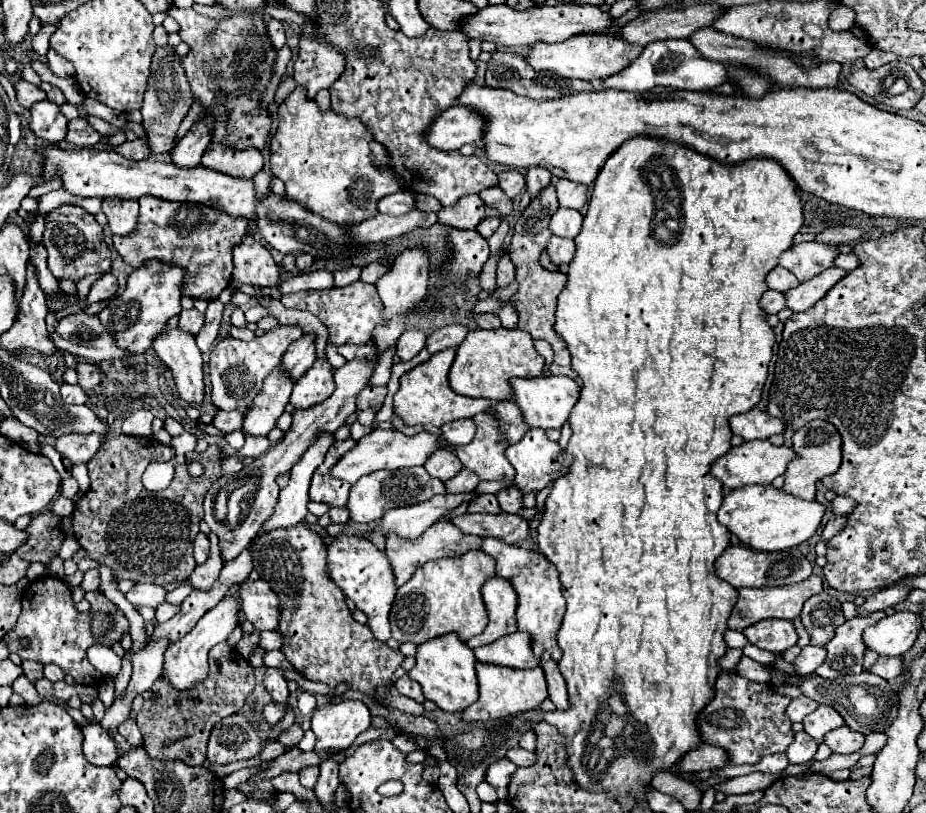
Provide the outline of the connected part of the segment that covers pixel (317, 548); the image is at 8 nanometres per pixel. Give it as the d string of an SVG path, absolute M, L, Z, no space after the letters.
M297 523L289 529L277 529L259 537L253 545L255 569L273 585L281 597L281 651L291 665L309 681L321 681L331 687L347 681L351 689L373 697L373 689L389 685L395 669L405 655L393 651L387 643L377 641L367 625L357 623L347 605L345 595L325 577L325 545L321 537Z

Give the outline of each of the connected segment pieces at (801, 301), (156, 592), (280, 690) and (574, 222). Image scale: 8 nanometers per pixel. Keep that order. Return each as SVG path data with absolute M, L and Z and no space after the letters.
M831 267L827 269L825 273L797 285L795 289L789 289L787 291L787 307L793 309L793 311L805 311L809 307L813 307L819 299L825 297L825 293L837 283L841 281L843 277L847 275L845 269L839 269L839 267Z
M137 583L129 593L127 599L133 605L151 605L157 607L159 603L165 601L167 591L161 585L149 585L149 583Z
M269 667L269 669L265 671L263 685L265 685L265 689L269 691L269 695L273 697L275 703L287 705L289 691L287 691L287 679L283 677L283 671L281 671L281 669L273 669L273 667Z
M557 209L555 215L549 221L549 231L557 237L569 237L575 239L581 231L583 215L573 209Z

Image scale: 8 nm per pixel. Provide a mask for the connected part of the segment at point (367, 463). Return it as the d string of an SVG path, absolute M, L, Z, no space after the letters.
M373 429L369 435L365 435L345 457L333 467L333 477L345 479L351 485L361 479L363 475L369 475L379 469L401 469L401 467L415 467L415 465L425 465L425 461L435 453L437 449L443 449L443 443L439 441L437 435L431 435L427 431L421 431L413 437L403 435L401 431L395 429Z

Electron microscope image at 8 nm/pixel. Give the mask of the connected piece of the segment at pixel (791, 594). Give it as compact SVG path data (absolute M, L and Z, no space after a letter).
M811 575L809 581L801 581L795 585L785 585L785 587L759 587L759 589L739 589L739 601L731 613L729 619L729 629L743 631L745 627L761 621L761 619L795 619L799 617L803 603L811 597L823 591L823 581L817 575Z

